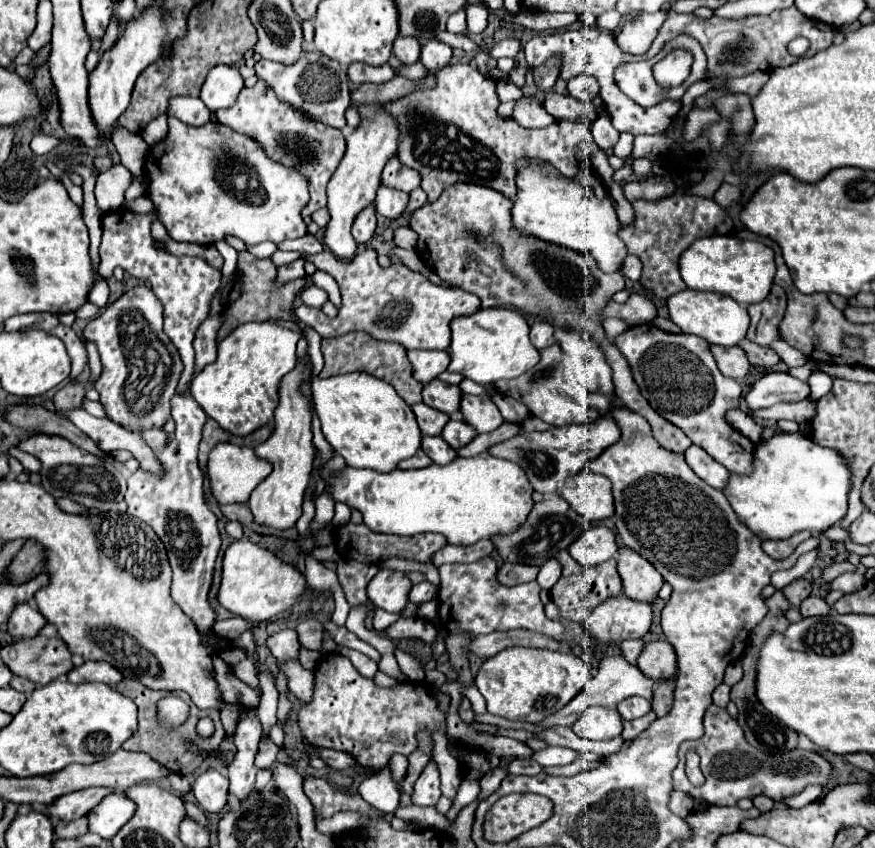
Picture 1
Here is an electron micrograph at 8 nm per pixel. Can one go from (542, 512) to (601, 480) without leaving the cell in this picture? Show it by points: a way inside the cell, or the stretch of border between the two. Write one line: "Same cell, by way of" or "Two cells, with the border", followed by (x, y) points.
Two cells, with the border (556, 494), (561, 496), (575, 513), (582, 515), (582, 518), (588, 519), (594, 524)

